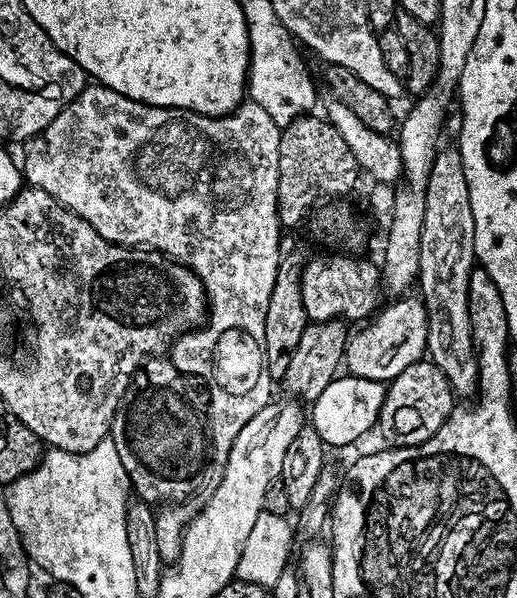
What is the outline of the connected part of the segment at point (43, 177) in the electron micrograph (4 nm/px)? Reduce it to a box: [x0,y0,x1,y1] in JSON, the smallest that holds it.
[21,85,281,565]

